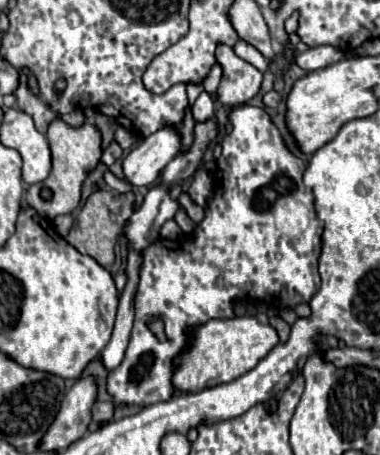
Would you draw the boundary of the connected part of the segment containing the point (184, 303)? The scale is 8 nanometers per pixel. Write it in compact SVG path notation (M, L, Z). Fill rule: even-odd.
M242 105L242 107L236 107L232 113L230 113L230 123L232 123L232 131L224 137L224 141L222 141L222 155L220 155L220 159L218 159L218 167L216 167L216 177L214 177L214 197L212 197L212 201L210 201L210 205L206 207L206 217L204 217L204 221L196 227L196 231L194 231L194 237L192 239L178 239L178 241L170 241L170 239L158 239L158 243L152 243L146 251L144 251L144 263L142 263L142 271L140 271L140 283L138 283L138 291L136 291L136 317L134 317L134 327L132 327L132 335L130 335L130 343L128 343L128 347L126 347L126 353L124 353L124 361L110 373L110 377L108 377L108 393L114 397L114 403L126 403L126 405L142 405L142 407L146 407L146 405L152 405L152 403L158 403L158 401L166 401L166 399L170 399L170 395L174 393L174 387L172 387L172 383L170 383L170 379L172 379L172 371L174 371L174 365L172 365L172 359L186 347L186 343L188 343L188 335L184 335L184 329L186 327L190 327L190 325L200 325L200 323L206 323L206 321L210 321L210 319L230 319L232 315L234 315L234 299L244 299L244 297L252 297L252 299L260 299L260 301L266 301L266 303L272 303L272 305L276 305L278 309L294 309L296 305L300 305L300 303L308 303L312 297L314 297L314 293L318 291L318 287L320 287L320 275L318 275L318 255L320 255L320 249L322 249L322 239L320 239L320 235L322 235L322 223L320 223L320 219L316 219L316 213L314 213L314 197L310 195L310 189L306 189L304 187L304 183L302 183L302 173L304 173L304 161L302 159L298 159L298 157L294 157L288 149L286 149L286 145L284 145L284 141L282 141L282 137L280 137L280 133L278 133L278 129L274 127L274 123L270 121L270 117L268 117L268 113L264 111L264 109L260 109L260 107L250 107L250 105ZM150 317L160 317L162 321L164 321L164 325L166 325L166 341L164 343L160 343L154 335L152 335L152 331L148 329L148 319Z

